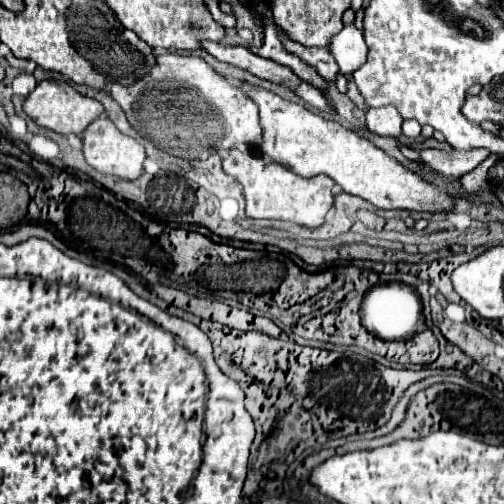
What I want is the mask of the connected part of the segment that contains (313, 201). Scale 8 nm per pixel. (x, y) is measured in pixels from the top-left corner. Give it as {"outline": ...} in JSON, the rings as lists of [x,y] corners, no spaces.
{"outline":[[[230,149],[228,157],[222,161],[222,167],[230,177],[242,183],[246,197],[246,215],[254,219],[282,219],[306,227],[318,227],[324,223],[324,215],[334,203],[334,181],[326,175],[310,179],[298,177],[296,173],[278,163],[262,161],[260,157],[254,157],[240,149]]]}

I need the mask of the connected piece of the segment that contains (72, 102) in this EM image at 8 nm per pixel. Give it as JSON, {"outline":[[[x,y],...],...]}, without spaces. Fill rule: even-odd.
{"outline":[[[58,79],[40,81],[36,85],[36,89],[24,101],[24,113],[28,117],[32,117],[40,127],[52,129],[60,135],[66,135],[66,133],[76,133],[78,135],[78,133],[82,133],[96,117],[102,115],[102,111],[104,111],[104,107],[102,107],[100,101],[78,93],[66,81],[58,81]]]}

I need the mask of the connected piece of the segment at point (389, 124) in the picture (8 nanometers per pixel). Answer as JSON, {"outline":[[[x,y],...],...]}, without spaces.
{"outline":[[[392,107],[369,108],[365,112],[365,118],[366,126],[372,133],[382,135],[382,137],[400,139],[404,119],[396,109]]]}

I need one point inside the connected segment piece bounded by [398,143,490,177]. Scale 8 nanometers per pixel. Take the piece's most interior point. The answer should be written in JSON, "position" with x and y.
{"position":[448,163]}

